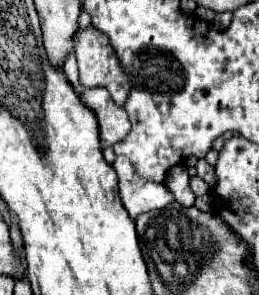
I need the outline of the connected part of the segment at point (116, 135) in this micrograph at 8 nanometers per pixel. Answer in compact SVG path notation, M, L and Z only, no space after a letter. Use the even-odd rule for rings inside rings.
M89 88L83 92L83 102L93 108L97 122L99 122L99 138L101 138L101 146L113 146L115 142L123 140L129 130L131 130L131 122L129 116L125 112L125 108L117 106L109 92L105 88Z

